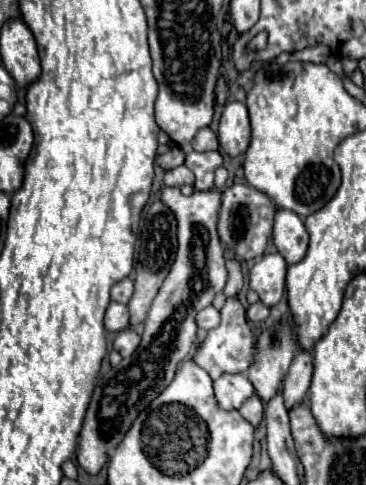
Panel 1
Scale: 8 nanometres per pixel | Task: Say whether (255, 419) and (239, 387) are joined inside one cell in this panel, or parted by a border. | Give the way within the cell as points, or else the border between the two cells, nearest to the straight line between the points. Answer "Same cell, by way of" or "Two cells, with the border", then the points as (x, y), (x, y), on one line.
Two cells, with the border (239, 411), (239, 409), (242, 407), (242, 404), (244, 404), (244, 402), (246, 402), (248, 398), (251, 398), (253, 395), (255, 395)

